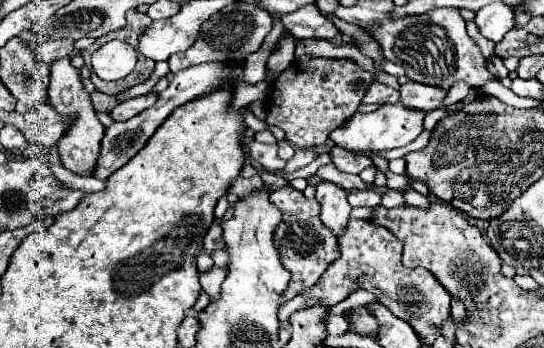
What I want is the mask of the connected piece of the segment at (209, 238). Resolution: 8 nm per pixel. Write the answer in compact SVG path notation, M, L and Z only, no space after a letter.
M214 222L214 224L210 226L210 230L208 230L208 234L204 236L204 250L206 250L208 254L212 254L212 252L224 248L224 240L222 240L220 224L222 224L222 222Z

